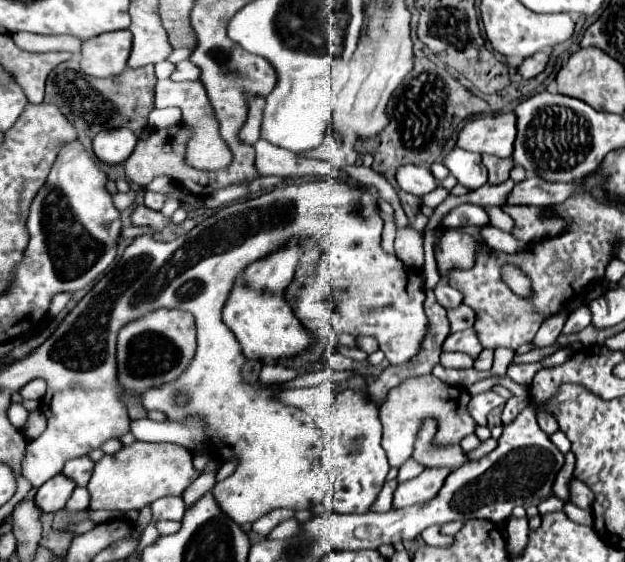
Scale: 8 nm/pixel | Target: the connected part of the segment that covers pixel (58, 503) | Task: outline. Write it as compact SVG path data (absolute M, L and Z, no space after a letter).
M56 475L56 477L48 479L48 481L36 491L36 497L34 497L36 507L38 507L42 513L56 513L56 511L60 511L60 509L66 505L68 497L72 495L72 489L74 489L74 487L76 487L76 485L68 483L68 479L64 479L62 475Z

